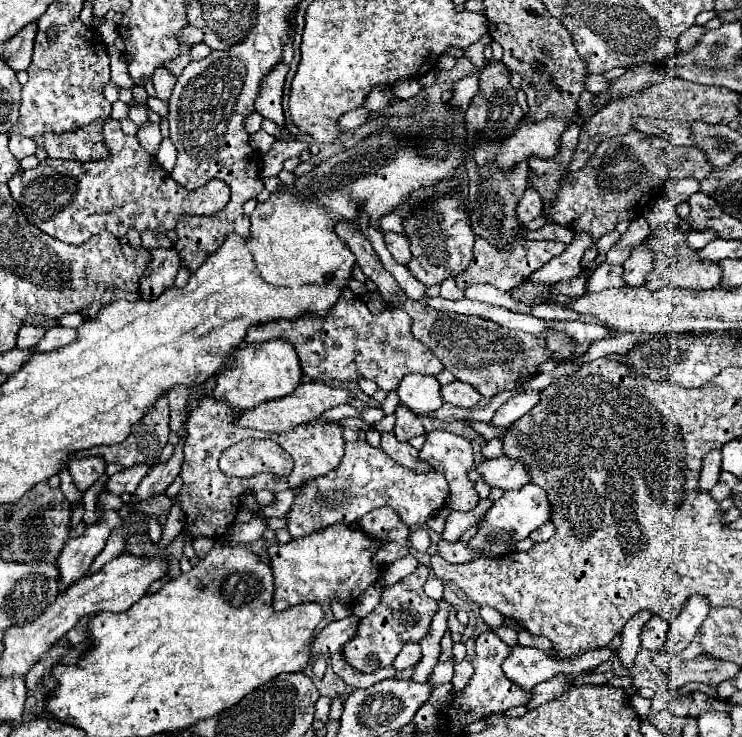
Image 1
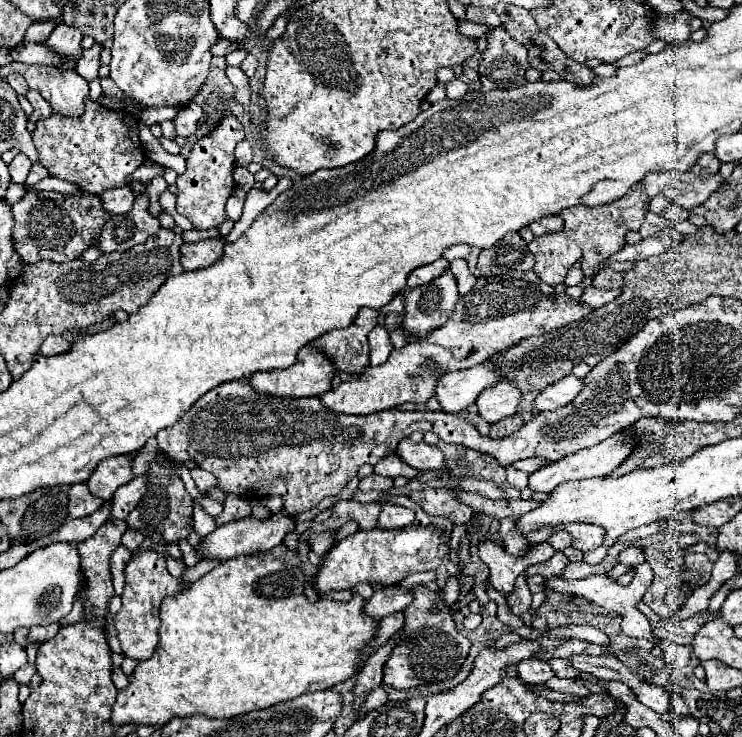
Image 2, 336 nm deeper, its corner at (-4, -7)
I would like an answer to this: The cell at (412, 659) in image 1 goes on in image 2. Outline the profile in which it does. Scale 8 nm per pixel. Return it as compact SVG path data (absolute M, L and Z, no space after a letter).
M377 687L375 691L371 691L371 693L365 697L365 703L363 703L363 707L359 709L359 713L361 713L361 715L367 715L367 713L375 711L377 707L381 707L383 703L387 703L387 691L385 691L385 687Z

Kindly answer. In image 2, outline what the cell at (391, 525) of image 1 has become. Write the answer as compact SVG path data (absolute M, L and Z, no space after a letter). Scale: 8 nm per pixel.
M383 503L381 513L379 513L379 527L383 529L399 529L399 527L409 527L415 519L415 513L407 507L393 505L393 503Z

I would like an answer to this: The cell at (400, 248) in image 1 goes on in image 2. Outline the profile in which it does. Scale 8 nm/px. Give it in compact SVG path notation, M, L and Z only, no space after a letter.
M443 257L437 259L435 263L429 263L429 265L417 267L417 269L409 275L407 285L409 285L411 289L415 289L415 287L419 287L419 285L425 285L425 283L437 279L439 275L443 275L443 271L447 271L447 267L449 267L449 261L443 259Z

